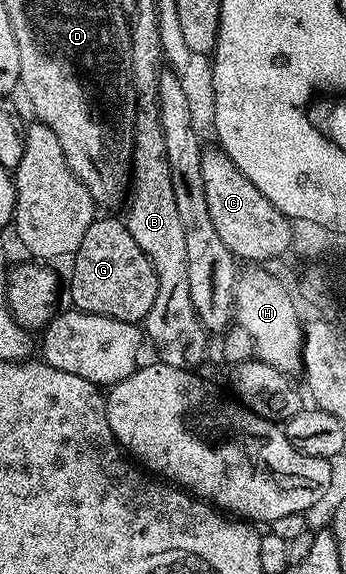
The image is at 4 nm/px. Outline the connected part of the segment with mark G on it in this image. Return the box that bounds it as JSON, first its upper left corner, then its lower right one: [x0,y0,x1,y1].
[71,217,158,323]

